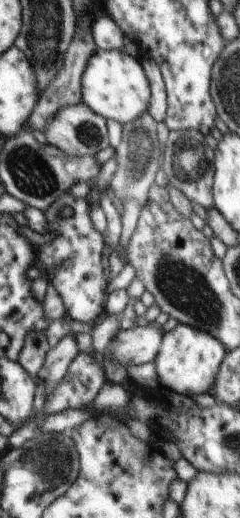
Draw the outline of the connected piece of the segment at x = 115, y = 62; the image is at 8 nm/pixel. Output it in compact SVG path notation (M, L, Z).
M97 49L81 74L81 99L91 111L124 125L135 121L148 107L150 89L140 63L123 50Z

